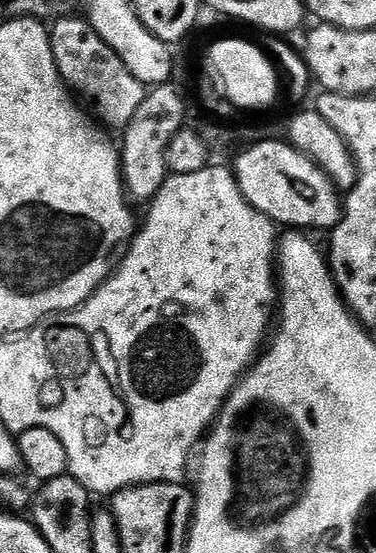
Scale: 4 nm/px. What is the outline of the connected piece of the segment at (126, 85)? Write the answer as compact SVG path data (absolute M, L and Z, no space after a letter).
M66 16L63 20L55 19L50 28L50 45L56 70L71 93L107 129L124 130L128 122L132 122L132 114L136 114L140 102L144 102L148 91L147 85L142 84L140 78L135 78L132 70L124 66L124 62L120 62L120 54L116 54L116 50L112 50L112 46L108 46L108 42L104 42L100 34L96 34L89 20L78 16Z

